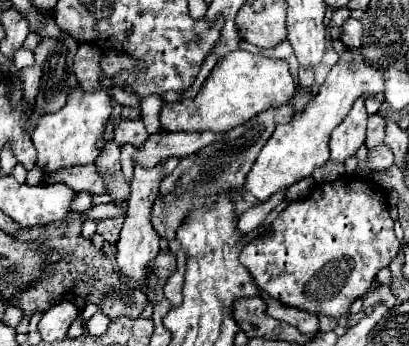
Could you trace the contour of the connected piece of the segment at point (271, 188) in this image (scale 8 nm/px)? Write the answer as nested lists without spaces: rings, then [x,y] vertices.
[[[360,50],[342,52],[338,64],[330,70],[324,84],[320,86],[320,92],[308,102],[308,106],[300,114],[296,114],[290,124],[276,126],[272,138],[260,150],[260,156],[256,158],[252,170],[248,172],[244,190],[256,196],[260,202],[266,202],[274,192],[292,186],[302,178],[308,178],[316,168],[328,162],[328,158],[324,158],[324,150],[330,156],[330,148],[328,148],[330,132],[344,120],[352,104],[364,94],[382,92],[382,88],[384,88],[382,72],[378,72],[374,62],[362,58]]]

